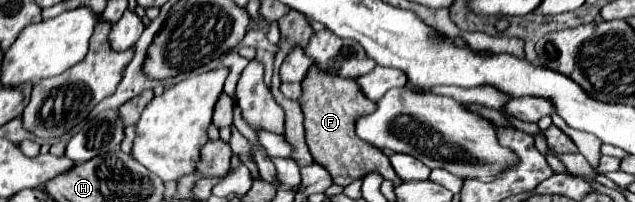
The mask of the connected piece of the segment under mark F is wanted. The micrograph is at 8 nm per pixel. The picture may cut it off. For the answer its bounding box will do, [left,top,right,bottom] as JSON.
[298,64,402,186]

